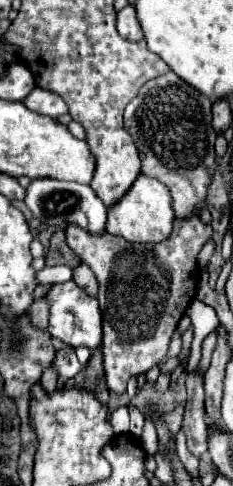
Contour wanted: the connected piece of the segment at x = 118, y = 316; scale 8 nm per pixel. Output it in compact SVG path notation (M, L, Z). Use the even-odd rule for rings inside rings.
M196 214L178 220L174 224L172 234L158 242L158 244L130 244L124 238L110 236L110 234L90 234L82 230L78 224L70 224L66 228L66 242L82 258L84 264L92 268L92 272L98 278L100 290L98 290L98 302L102 310L102 352L104 352L104 378L110 392L122 396L126 392L128 380L134 376L144 374L158 362L166 358L170 338L176 330L178 320L184 316L188 304L196 296L198 286L198 252L202 246L212 238L212 226L204 224Z

